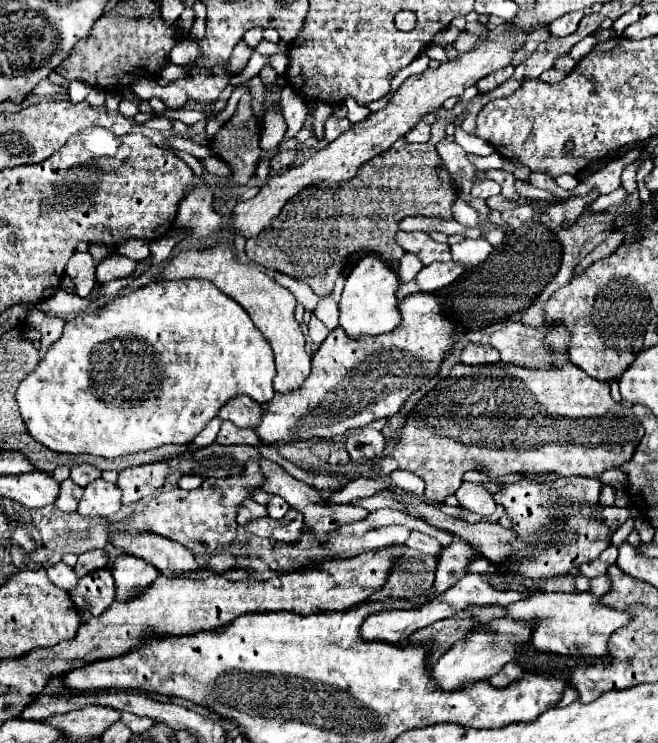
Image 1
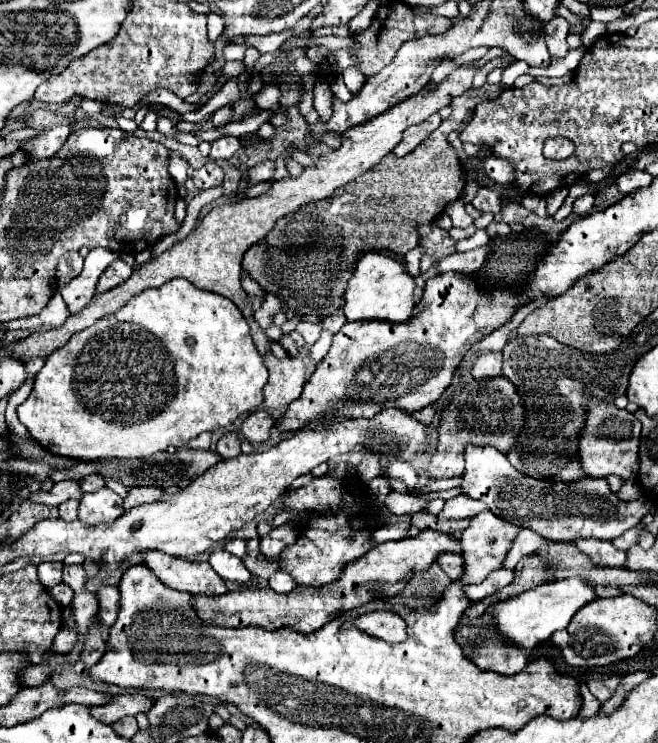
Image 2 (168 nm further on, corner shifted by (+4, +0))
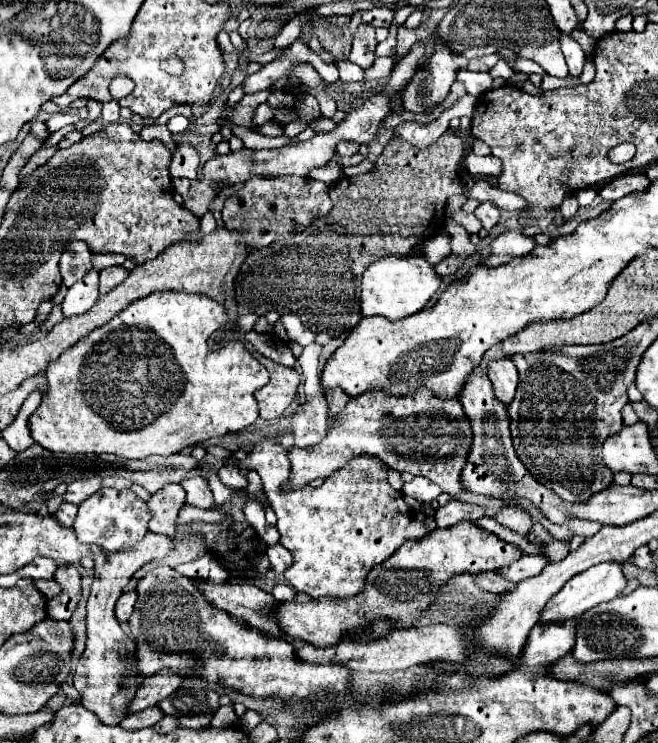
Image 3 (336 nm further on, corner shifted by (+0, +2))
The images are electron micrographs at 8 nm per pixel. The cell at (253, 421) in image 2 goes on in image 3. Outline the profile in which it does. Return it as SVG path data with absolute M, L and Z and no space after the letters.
M262 438L258 444L254 444L250 456L246 462L242 462L244 468L256 470L262 478L264 492L268 496L268 502L272 510L278 516L278 532L280 542L284 548L290 550L294 562L290 568L286 568L284 576L286 580L298 590L306 592L312 598L320 596L334 596L334 598L348 598L358 594L364 588L366 574L376 566L382 564L388 556L392 556L394 550L398 550L406 540L422 538L428 534L424 522L414 520L414 514L410 506L406 504L402 492L394 490L386 480L386 466L380 466L378 460L368 460L362 456L352 458L346 466L338 468L334 476L328 476L322 486L312 488L300 488L290 491L288 494L278 492L278 484L286 482L286 476L290 472L290 464L286 460L286 450L276 438Z

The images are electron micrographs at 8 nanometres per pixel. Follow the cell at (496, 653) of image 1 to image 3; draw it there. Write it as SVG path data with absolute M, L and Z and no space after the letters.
M606 562L606 564L598 564L594 568L588 568L580 574L576 574L574 578L570 578L562 586L562 590L548 600L548 604L540 612L538 622L540 624L562 624L566 620L578 618L580 614L584 614L586 610L598 606L600 602L614 600L614 596L618 596L624 590L624 586L626 586L626 578L624 578L622 568L620 568L618 562Z

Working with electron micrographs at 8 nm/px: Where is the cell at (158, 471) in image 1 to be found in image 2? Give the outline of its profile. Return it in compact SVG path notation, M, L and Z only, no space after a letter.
M130 488L128 496L124 498L124 508L130 510L134 506L158 502L158 500L162 500L162 494L164 494L162 488Z

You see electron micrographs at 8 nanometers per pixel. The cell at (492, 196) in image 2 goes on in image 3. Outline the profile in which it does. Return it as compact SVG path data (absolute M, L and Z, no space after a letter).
M482 202L482 204L474 210L474 214L476 214L476 218L482 222L482 226L484 226L486 230L490 230L492 226L498 224L500 208L498 208L496 204L492 204L492 202Z

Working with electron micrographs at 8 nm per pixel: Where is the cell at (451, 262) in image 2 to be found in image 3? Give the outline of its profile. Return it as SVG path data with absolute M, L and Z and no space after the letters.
M506 230L504 234L492 238L492 242L490 242L492 254L486 260L480 260L480 264L486 264L486 266L498 266L502 262L506 264L512 258L530 254L534 250L534 246L536 246L534 240L524 236L520 230Z

